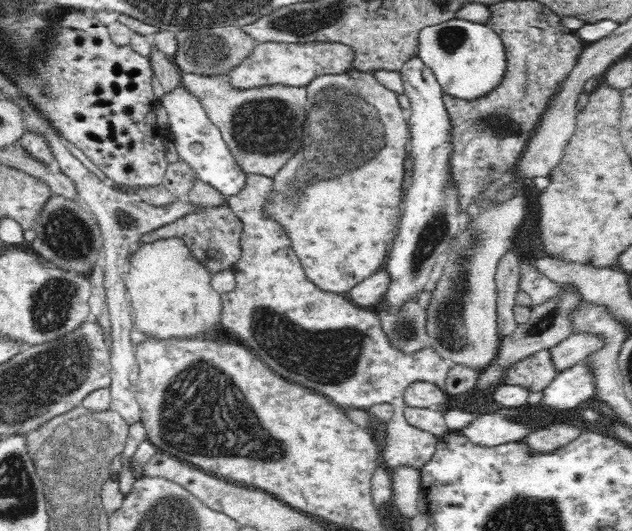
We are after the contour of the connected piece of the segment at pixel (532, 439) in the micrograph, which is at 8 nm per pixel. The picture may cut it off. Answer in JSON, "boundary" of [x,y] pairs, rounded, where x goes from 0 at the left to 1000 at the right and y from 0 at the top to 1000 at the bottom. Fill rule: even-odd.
{"boundary":[[[873,797],[873,800],[845,810],[823,831],[837,838],[840,849],[873,853],[880,849],[880,844],[894,842],[908,831],[922,812],[929,810],[905,797]]]}

